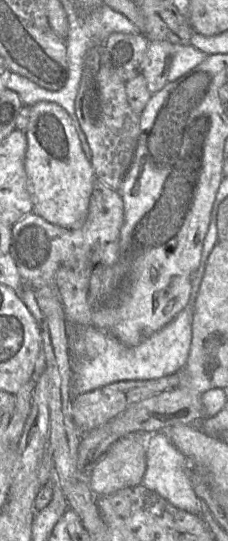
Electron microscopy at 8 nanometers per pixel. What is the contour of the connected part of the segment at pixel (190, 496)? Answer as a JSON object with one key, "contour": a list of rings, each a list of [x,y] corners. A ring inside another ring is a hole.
{"contour":[[[166,432],[149,433],[152,435],[147,445],[146,470],[141,484],[158,493],[176,508],[195,515],[201,515],[201,500],[196,495],[187,475],[187,458],[175,447]]]}

